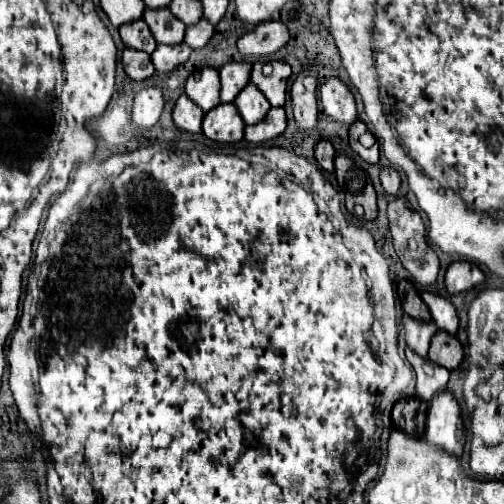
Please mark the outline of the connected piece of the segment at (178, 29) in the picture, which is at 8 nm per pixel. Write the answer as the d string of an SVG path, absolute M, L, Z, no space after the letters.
M160 7L154 11L146 9L142 17L148 23L148 27L158 43L172 45L172 43L180 43L184 39L186 25L180 19L176 19L168 7Z

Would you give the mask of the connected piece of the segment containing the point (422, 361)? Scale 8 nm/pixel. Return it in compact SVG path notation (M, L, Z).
M410 347L406 349L406 357L416 373L416 397L430 401L438 391L446 389L448 375L450 375L446 367L432 363L428 357L416 355Z

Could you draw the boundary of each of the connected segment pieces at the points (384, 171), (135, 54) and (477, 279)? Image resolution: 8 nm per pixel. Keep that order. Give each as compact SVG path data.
M382 167L382 169L380 169L380 181L382 181L384 191L386 191L390 197L398 197L400 175L398 175L396 169L392 169L392 167Z
M130 47L122 55L122 65L124 65L126 75L134 81L144 81L154 73L150 53L136 51L136 49L130 49Z
M454 261L446 271L446 289L450 295L468 291L470 287L484 281L482 269L472 261Z

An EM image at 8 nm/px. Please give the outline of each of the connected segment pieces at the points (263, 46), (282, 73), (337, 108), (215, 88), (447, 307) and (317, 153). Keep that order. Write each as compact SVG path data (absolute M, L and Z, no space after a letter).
M264 21L238 39L238 49L244 57L266 57L284 47L288 39L288 27L282 21Z
M256 61L254 69L252 69L252 83L268 97L272 107L282 107L284 105L284 97L286 97L286 81L292 73L290 65L284 61L272 61L272 73L264 75L262 73L264 63Z
M330 77L320 85L320 101L324 105L324 113L344 123L346 127L350 127L356 121L354 95L340 77Z
M204 67L194 71L186 81L186 95L206 113L220 103L218 69Z
M422 291L420 295L422 295L424 303L428 305L430 315L432 315L434 323L438 325L438 329L454 335L458 331L458 315L456 315L456 307L452 305L452 301L448 297L442 297L432 291Z
M318 141L314 147L314 157L324 171L334 171L334 147L330 141Z

